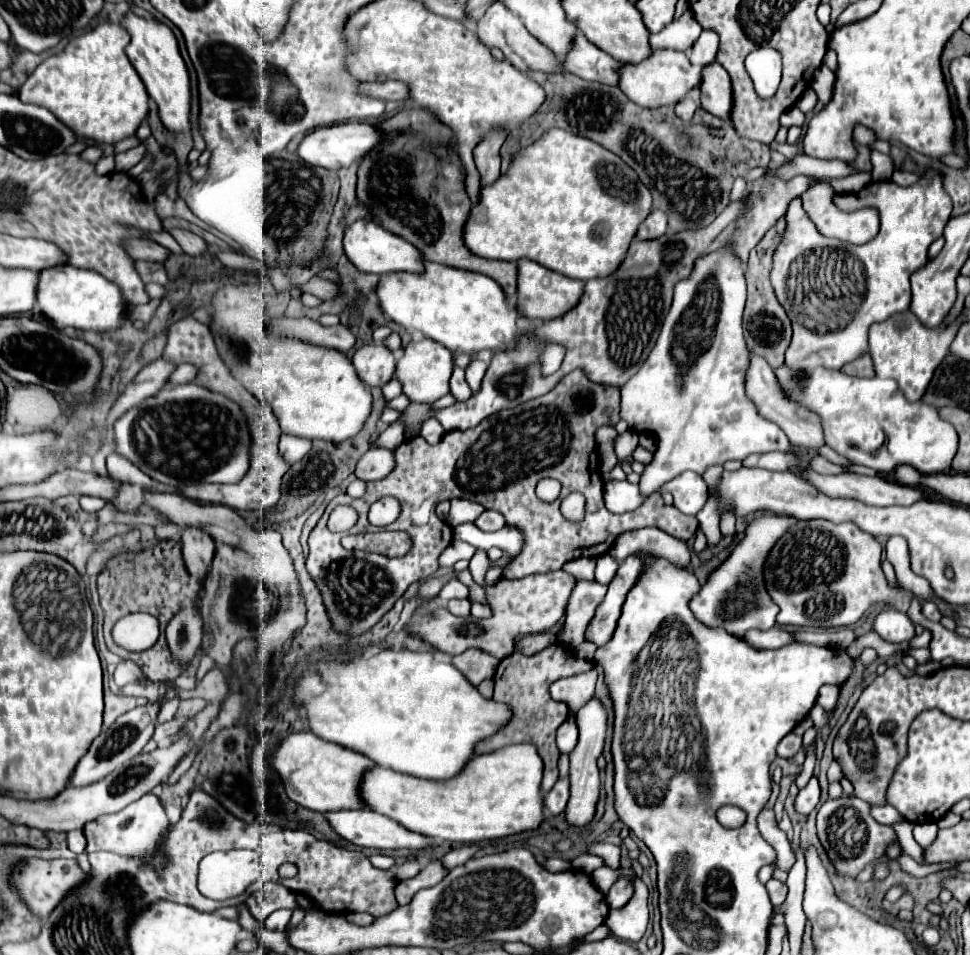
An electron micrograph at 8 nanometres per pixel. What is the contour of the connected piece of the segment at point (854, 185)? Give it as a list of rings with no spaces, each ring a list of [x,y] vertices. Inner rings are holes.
[[[862,171],[850,177],[844,177],[842,181],[830,181],[830,185],[838,191],[838,193],[858,193],[862,187],[866,187],[870,183],[870,173]]]

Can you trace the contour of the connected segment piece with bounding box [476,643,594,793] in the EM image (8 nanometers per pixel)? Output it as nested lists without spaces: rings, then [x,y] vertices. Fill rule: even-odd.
[[[558,643],[546,647],[544,651],[532,655],[532,657],[524,657],[520,653],[512,653],[508,657],[504,657],[494,675],[494,699],[508,703],[514,711],[514,719],[510,721],[510,725],[506,725],[506,729],[502,729],[502,733],[496,733],[494,737],[490,737],[490,741],[482,741],[482,745],[478,745],[478,749],[476,749],[476,753],[478,755],[492,753],[492,751],[498,751],[498,749],[514,745],[514,743],[534,743],[538,747],[538,753],[544,761],[544,769],[546,769],[544,781],[542,781],[542,791],[548,793],[552,789],[552,785],[558,781],[560,751],[554,741],[556,729],[568,717],[566,703],[554,701],[548,693],[548,687],[556,679],[566,677],[568,671],[588,671],[592,667],[594,667],[592,663],[578,661],[578,657],[574,657],[570,649],[560,647]]]

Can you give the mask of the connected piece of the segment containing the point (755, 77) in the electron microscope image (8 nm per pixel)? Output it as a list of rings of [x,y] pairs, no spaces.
[[[758,47],[746,57],[748,75],[754,81],[756,93],[768,99],[776,93],[780,83],[780,53],[772,47]]]

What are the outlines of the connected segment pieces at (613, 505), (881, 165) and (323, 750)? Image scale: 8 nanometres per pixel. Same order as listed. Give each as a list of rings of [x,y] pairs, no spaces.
[[[608,481],[604,485],[604,501],[606,509],[612,513],[626,513],[638,509],[646,499],[640,493],[638,485],[624,481]]]
[[[872,151],[872,181],[890,181],[894,171],[896,171],[896,165],[890,155]]]
[[[292,733],[282,739],[268,763],[272,763],[272,767],[280,773],[288,797],[306,809],[318,813],[368,809],[360,785],[364,775],[376,767],[376,763],[352,749],[324,741],[314,733]]]

